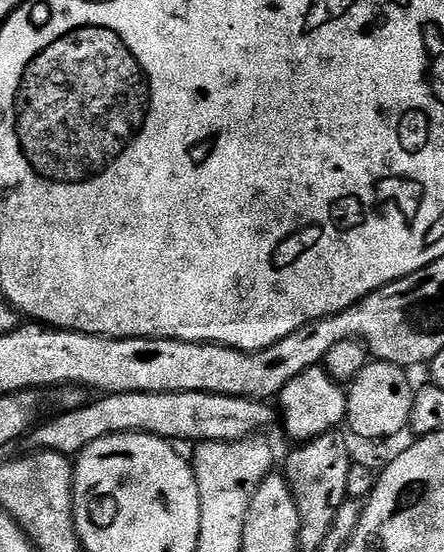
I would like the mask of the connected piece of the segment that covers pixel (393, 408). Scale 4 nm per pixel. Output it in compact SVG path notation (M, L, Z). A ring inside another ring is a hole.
M372 360L353 379L347 389L346 428L351 428L367 441L379 441L382 437L395 437L404 432L413 411L416 386L407 378L406 368L391 365L388 361Z

